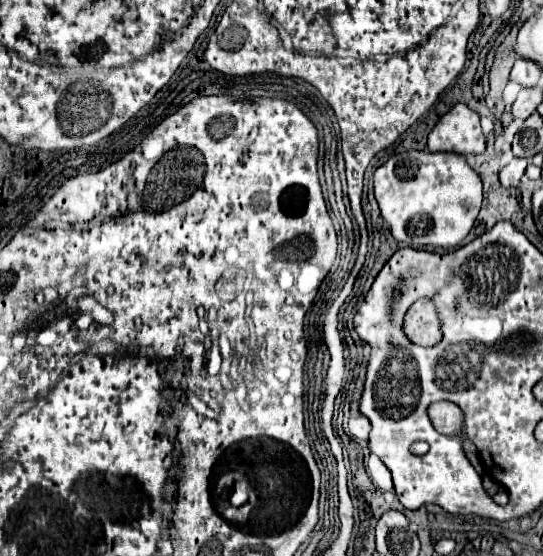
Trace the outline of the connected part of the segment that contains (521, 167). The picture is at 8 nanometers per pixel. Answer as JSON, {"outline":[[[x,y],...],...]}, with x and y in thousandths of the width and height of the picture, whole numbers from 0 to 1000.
{"outline":[[[945,284],[941,295],[934,295],[923,306],[923,331],[930,338],[952,335],[956,324],[959,324],[959,317],[963,317],[963,309],[967,309],[967,302],[971,302],[971,288],[967,284]]]}

